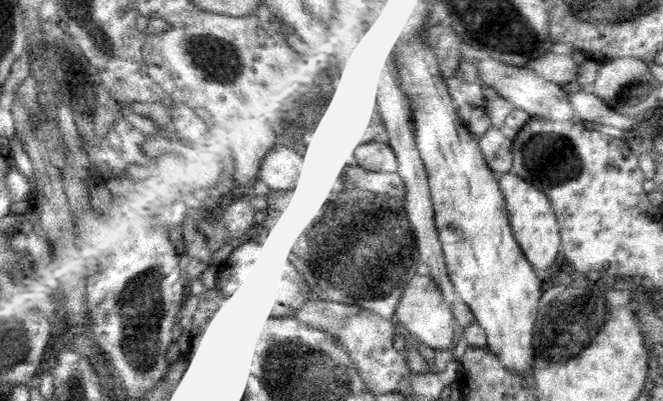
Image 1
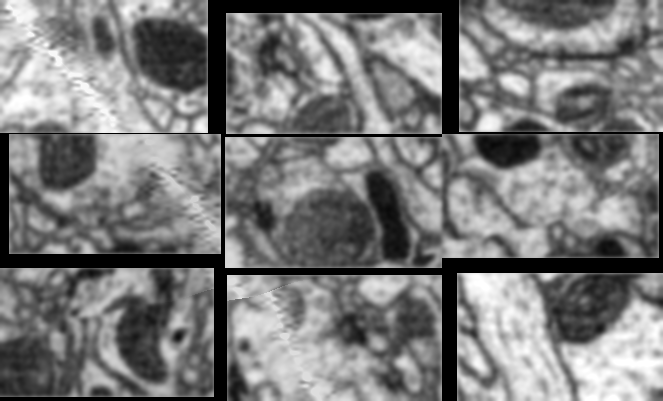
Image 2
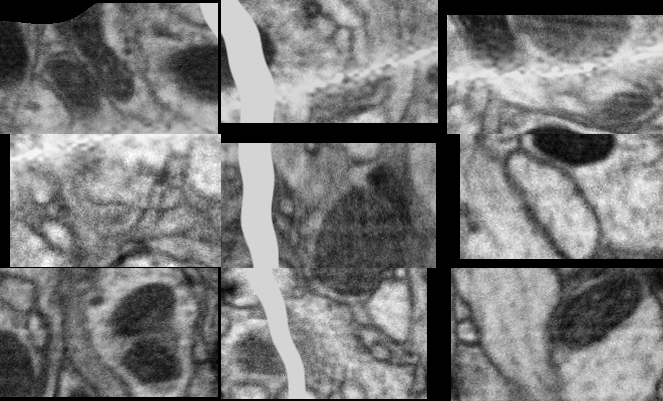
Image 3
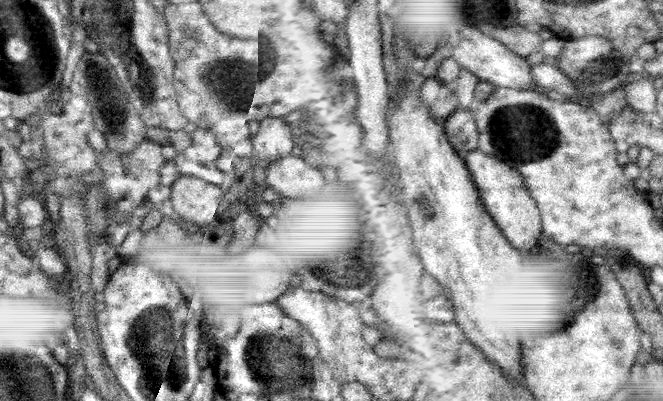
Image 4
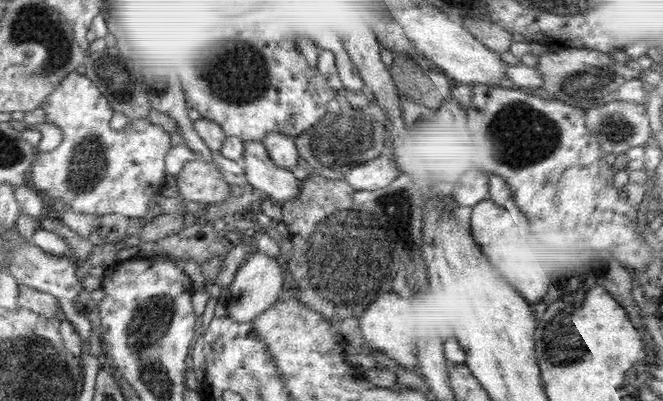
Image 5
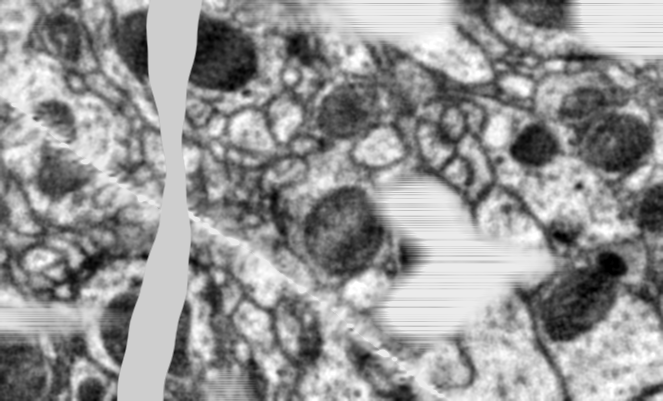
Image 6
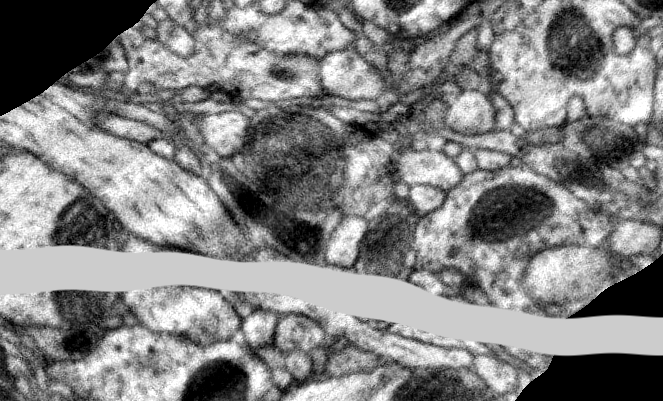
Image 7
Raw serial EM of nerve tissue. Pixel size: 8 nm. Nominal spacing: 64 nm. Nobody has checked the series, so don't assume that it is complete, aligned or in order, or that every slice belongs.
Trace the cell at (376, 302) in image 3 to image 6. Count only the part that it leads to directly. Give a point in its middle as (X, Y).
(369, 291)

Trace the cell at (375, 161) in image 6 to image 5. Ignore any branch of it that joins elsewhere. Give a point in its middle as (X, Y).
(375, 175)

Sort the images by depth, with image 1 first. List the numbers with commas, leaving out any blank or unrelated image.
1, 4, 3, 5, 7, 2, 6

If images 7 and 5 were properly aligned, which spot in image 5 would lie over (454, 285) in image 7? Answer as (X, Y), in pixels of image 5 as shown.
(305, 44)

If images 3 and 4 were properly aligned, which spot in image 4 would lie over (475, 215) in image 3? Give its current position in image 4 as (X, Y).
(434, 207)

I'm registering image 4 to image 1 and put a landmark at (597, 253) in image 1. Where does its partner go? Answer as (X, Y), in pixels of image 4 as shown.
(578, 229)

